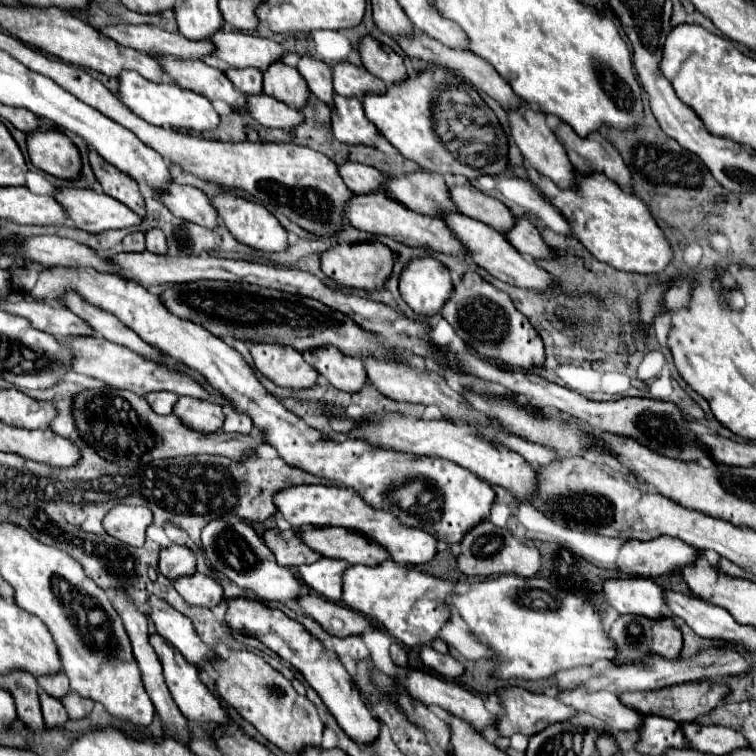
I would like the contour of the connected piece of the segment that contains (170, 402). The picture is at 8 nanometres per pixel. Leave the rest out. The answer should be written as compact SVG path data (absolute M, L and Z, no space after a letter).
M151 392L145 398L157 414L171 414L179 396L173 392Z

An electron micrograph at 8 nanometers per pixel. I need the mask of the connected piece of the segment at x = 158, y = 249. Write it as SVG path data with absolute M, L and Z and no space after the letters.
M151 228L147 232L147 250L155 254L167 254L167 244L165 244L165 234L161 228Z

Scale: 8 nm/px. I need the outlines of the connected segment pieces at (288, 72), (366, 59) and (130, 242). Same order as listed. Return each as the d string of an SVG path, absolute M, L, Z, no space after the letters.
M273 62L263 74L263 92L267 96L279 98L287 106L301 108L307 104L309 88L297 68L287 66L285 62Z
M363 36L359 40L359 54L361 54L363 66L371 74L385 80L387 84L395 84L395 82L401 82L401 78L407 78L403 58L389 46L377 42L375 38Z
M133 232L123 238L123 248L127 252L143 252L145 248L145 232Z

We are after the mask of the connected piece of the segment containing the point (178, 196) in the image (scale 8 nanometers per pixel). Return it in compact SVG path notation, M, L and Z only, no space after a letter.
M171 182L155 198L161 200L177 218L183 218L187 222L195 222L207 228L217 226L215 208L211 206L209 198L193 186L181 186L181 184Z

